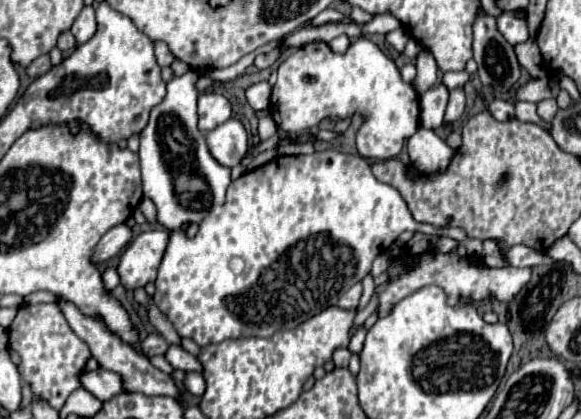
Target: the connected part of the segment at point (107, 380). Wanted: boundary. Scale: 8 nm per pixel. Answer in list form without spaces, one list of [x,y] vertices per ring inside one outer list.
[[[103,368],[83,372],[81,374],[81,384],[85,390],[89,390],[93,396],[97,396],[101,402],[107,402],[109,398],[125,392],[121,376]]]

